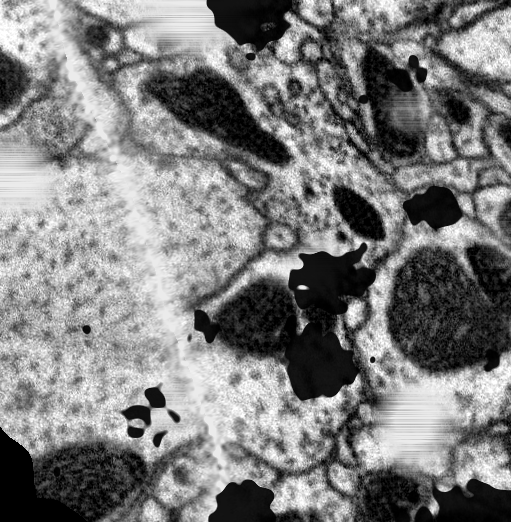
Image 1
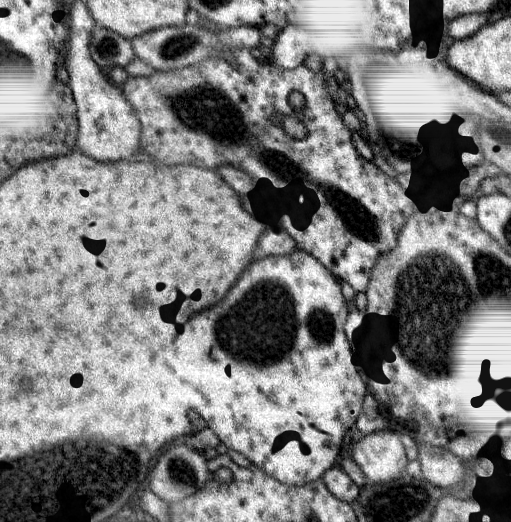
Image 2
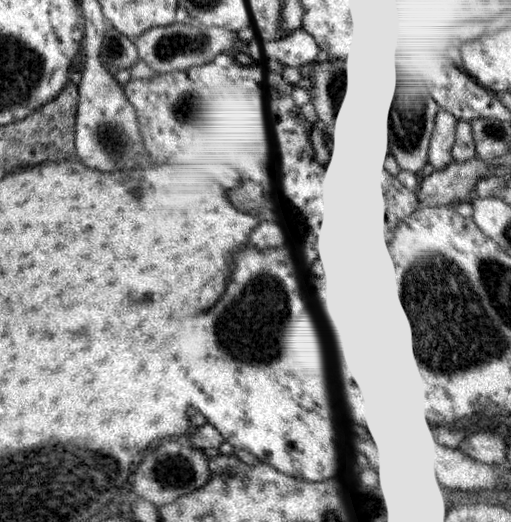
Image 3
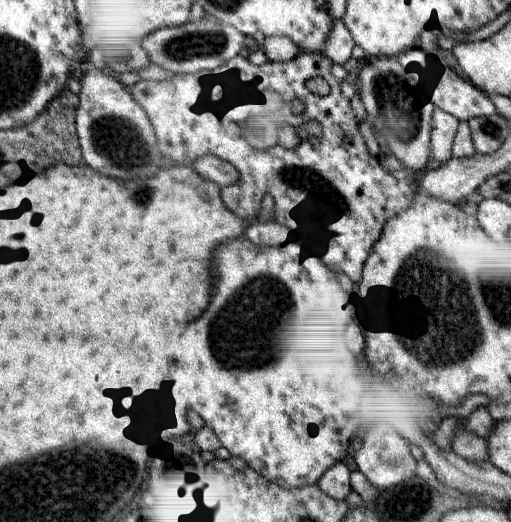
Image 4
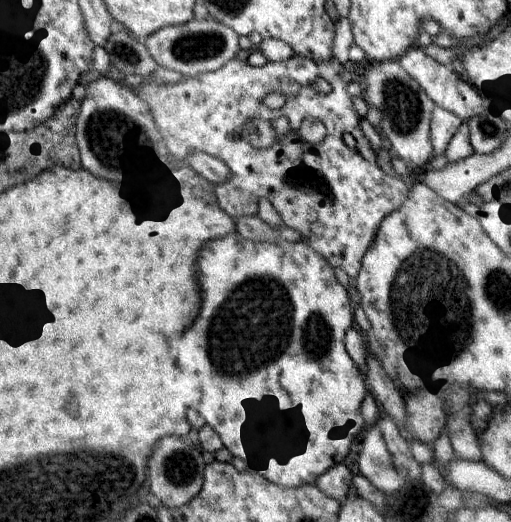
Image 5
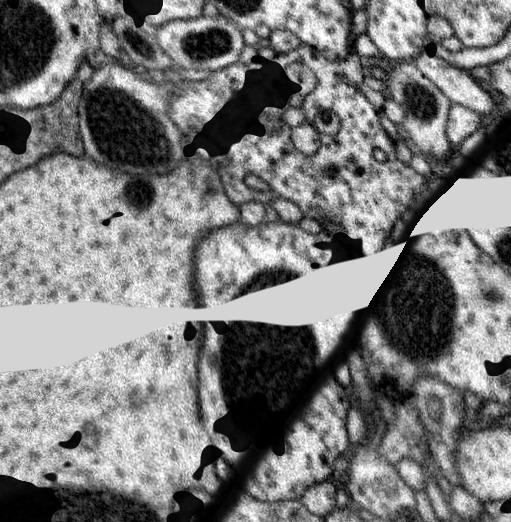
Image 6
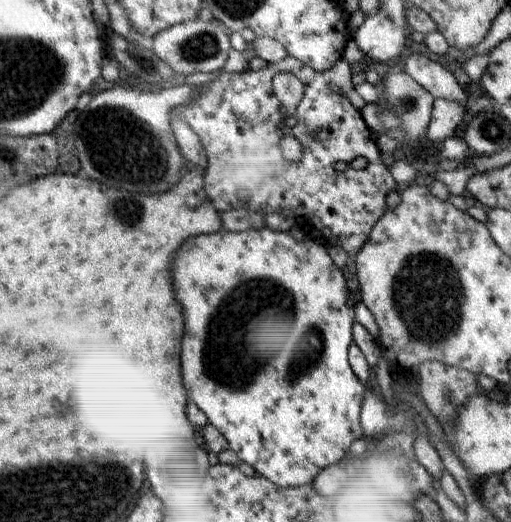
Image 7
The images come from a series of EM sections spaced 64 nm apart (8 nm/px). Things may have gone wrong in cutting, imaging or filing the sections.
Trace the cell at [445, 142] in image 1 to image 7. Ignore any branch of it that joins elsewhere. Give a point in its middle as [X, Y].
[447, 115]

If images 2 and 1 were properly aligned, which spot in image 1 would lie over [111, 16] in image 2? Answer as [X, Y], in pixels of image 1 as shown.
[108, 8]

